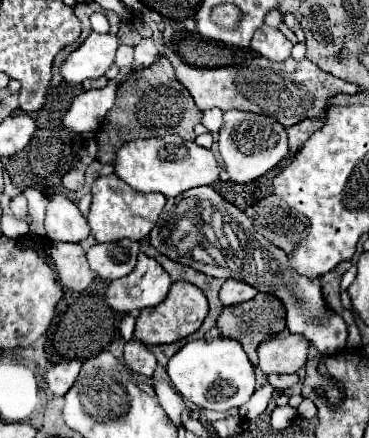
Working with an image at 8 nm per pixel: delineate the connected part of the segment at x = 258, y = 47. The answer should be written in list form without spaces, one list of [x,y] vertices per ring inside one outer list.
[[[262,25],[252,37],[252,49],[258,51],[262,57],[268,57],[274,61],[284,61],[290,57],[292,43],[290,43],[290,39],[286,39],[286,35],[282,31]]]

